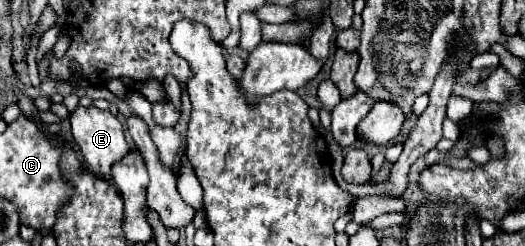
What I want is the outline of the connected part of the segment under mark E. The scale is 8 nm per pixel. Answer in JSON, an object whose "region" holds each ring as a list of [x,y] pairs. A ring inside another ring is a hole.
{"region":[[[78,105],[70,113],[70,123],[72,123],[74,143],[76,143],[76,147],[82,153],[82,159],[86,163],[86,169],[92,175],[98,175],[98,177],[110,181],[112,179],[112,175],[110,175],[112,163],[118,161],[118,159],[122,159],[130,151],[130,145],[124,139],[124,129],[122,129],[120,121],[110,111],[102,111],[98,107],[94,107],[94,105],[92,107]]]}

